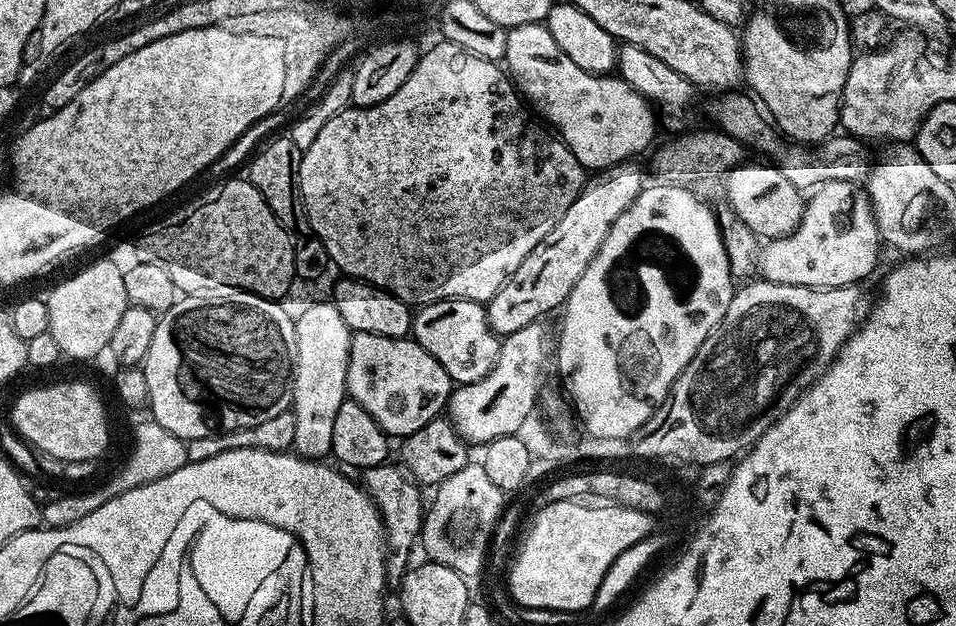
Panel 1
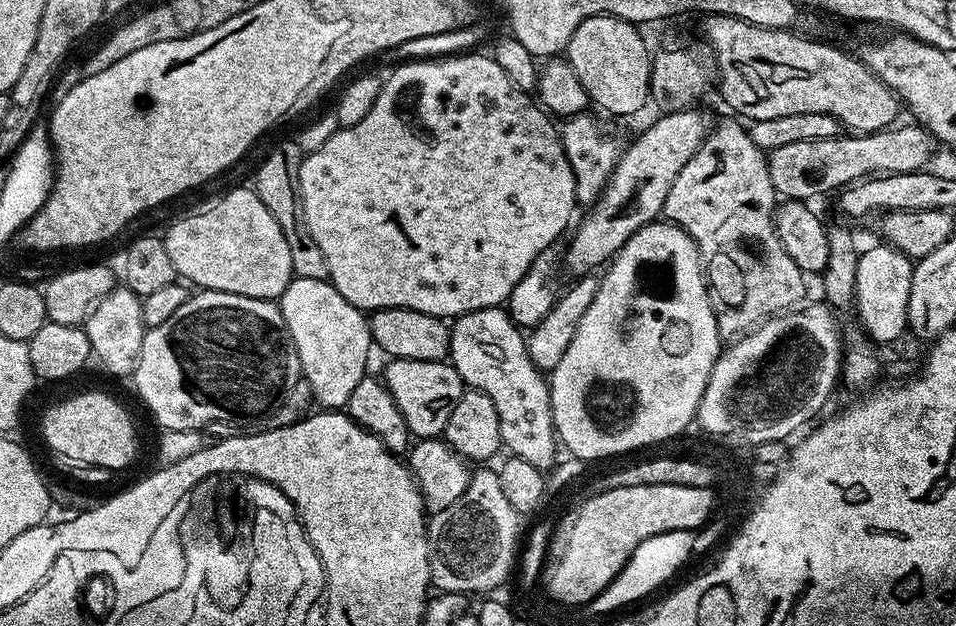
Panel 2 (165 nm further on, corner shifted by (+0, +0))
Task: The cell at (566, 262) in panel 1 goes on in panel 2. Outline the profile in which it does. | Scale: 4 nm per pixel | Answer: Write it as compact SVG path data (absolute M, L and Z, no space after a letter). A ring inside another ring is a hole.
M685 110L683 112L670 112L660 114L660 117L633 142L625 147L620 154L620 161L616 163L616 169L608 175L608 184L602 190L602 194L591 205L588 217L580 224L580 229L576 233L571 233L572 241L568 244L564 256L562 252L562 264L565 264L573 273L573 277L579 278L597 270L596 267L607 265L612 257L620 251L620 247L629 240L638 230L642 230L647 224L653 223L663 213L666 194L670 194L670 186L674 186L674 178L694 158L694 154L709 139L710 124L700 110Z

